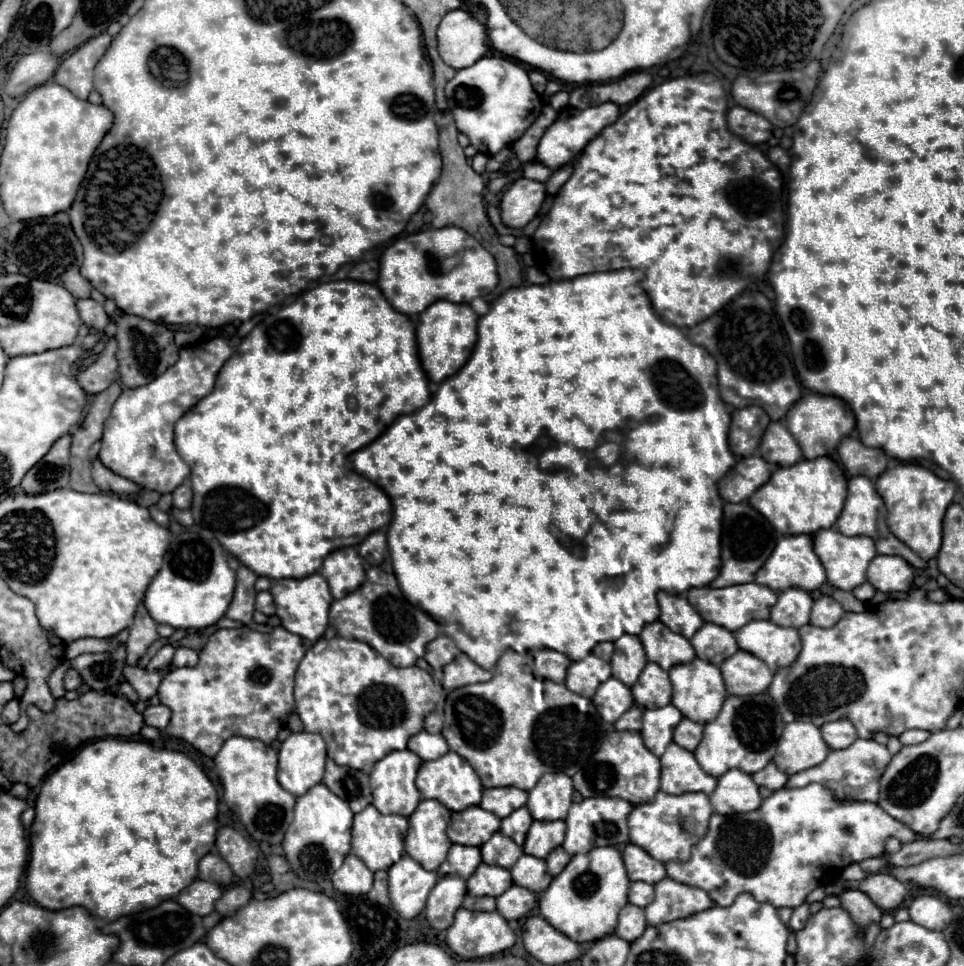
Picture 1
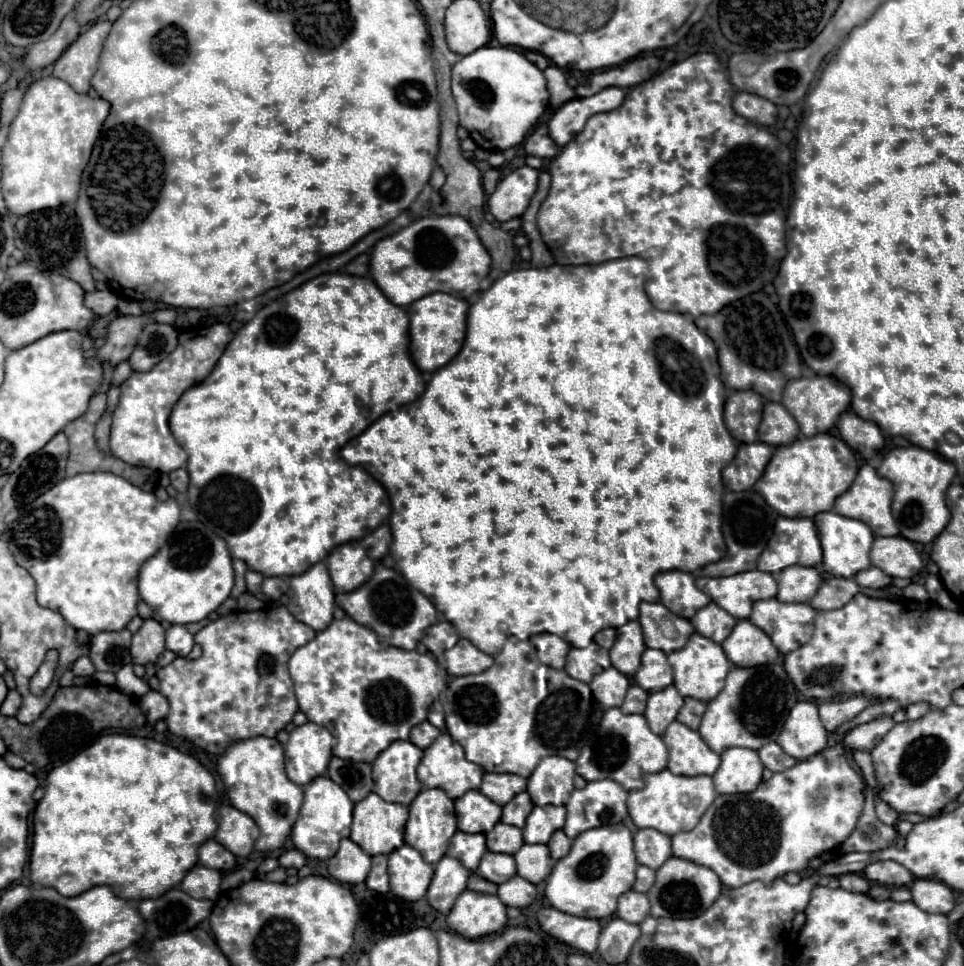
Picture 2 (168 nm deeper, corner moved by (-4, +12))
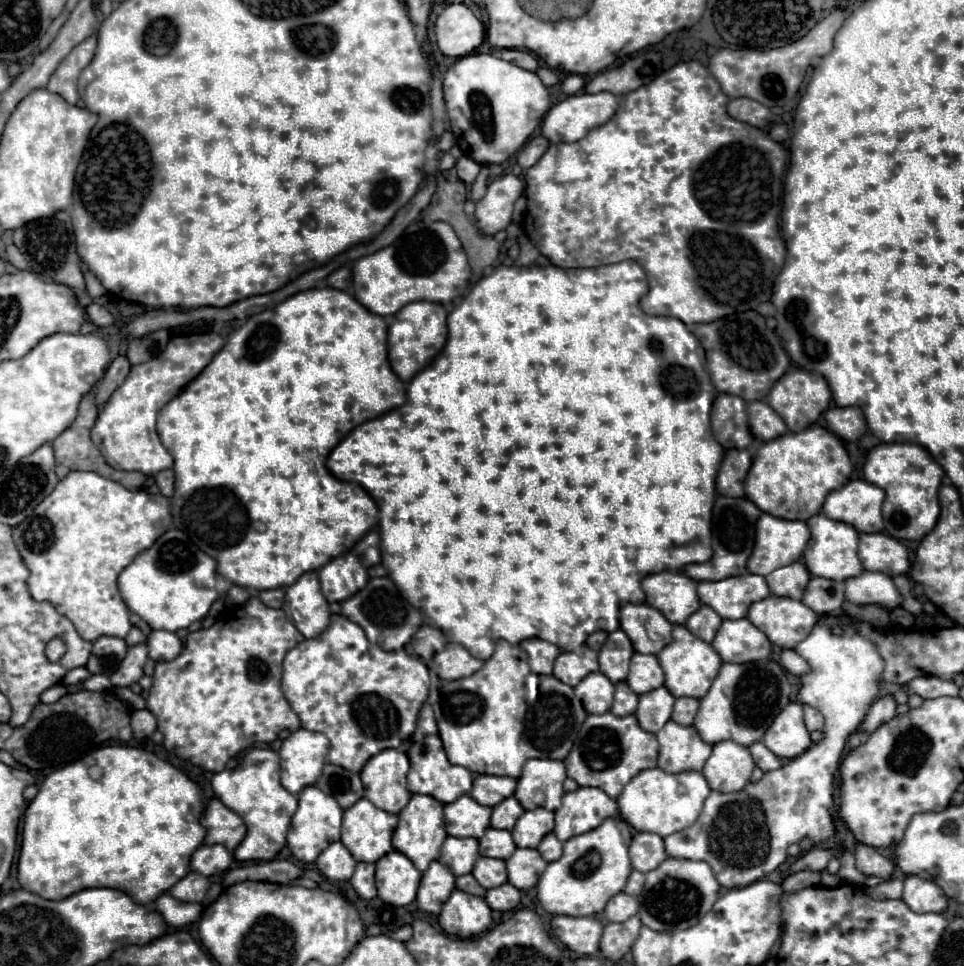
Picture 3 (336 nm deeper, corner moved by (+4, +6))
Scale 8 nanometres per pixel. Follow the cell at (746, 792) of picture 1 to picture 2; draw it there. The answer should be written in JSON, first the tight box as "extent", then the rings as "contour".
{"extent":[714,748,762,794],"contour":[[[726,748],[720,754],[722,762],[714,772],[714,786],[718,794],[752,792],[762,780],[762,762],[758,752],[750,748]]]}

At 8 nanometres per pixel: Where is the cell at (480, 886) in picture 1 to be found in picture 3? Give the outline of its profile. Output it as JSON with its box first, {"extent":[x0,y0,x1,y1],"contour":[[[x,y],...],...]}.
{"extent":[472,858,506,888],"contour":[[[478,858],[472,876],[484,886],[484,888],[496,888],[506,882],[506,864],[504,860],[496,858]]]}

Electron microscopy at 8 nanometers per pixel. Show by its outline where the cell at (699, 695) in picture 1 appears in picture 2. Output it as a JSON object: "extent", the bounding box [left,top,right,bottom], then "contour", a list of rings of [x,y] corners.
{"extent":[668,632,732,700],"contour":[[[694,632],[688,638],[688,644],[680,650],[674,650],[668,654],[668,662],[674,670],[674,686],[682,696],[690,696],[696,700],[712,700],[712,696],[716,696],[716,692],[720,692],[720,688],[724,688],[724,680],[728,676],[728,668],[732,668],[732,662],[726,658],[724,650],[720,644],[716,644],[714,640],[708,640],[704,636],[700,636],[698,632]]]}

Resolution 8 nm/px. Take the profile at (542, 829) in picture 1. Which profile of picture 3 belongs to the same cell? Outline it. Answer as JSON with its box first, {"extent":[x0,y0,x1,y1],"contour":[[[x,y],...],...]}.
{"extent":[514,808,554,848],"contour":[[[536,808],[530,812],[524,812],[514,830],[514,842],[518,848],[538,848],[544,834],[550,834],[554,828],[554,812],[548,812],[544,808]]]}

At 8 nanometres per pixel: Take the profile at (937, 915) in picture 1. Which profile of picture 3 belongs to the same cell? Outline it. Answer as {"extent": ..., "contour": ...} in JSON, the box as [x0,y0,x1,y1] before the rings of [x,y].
{"extent":[902,876,948,912],"contour":[[[908,876],[904,880],[902,900],[914,912],[944,912],[948,906],[946,894],[934,882],[918,876]]]}

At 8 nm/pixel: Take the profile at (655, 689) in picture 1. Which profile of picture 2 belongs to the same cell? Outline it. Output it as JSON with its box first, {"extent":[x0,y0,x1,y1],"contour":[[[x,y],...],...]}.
{"extent":[634,648,672,692],"contour":[[[646,648],[642,656],[642,664],[634,674],[634,682],[646,692],[656,692],[672,684],[672,668],[666,660],[666,654],[660,650]]]}

